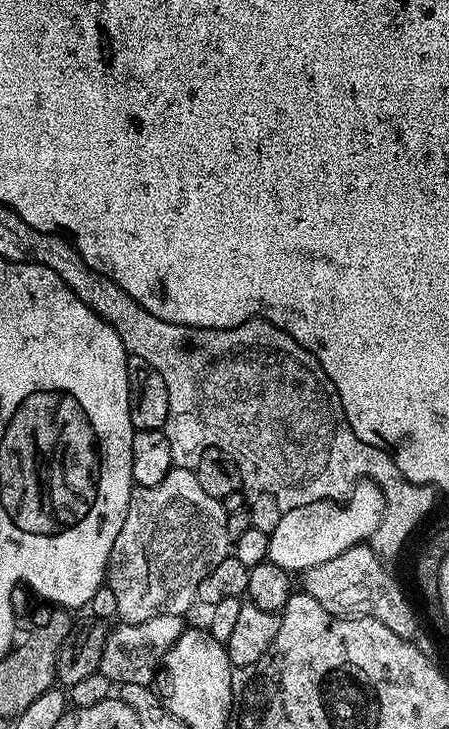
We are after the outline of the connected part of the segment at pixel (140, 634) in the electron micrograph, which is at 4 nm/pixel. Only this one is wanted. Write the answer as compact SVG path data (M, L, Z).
M158 614L158 618L149 618L147 622L138 622L137 624L120 622L117 625L117 628L113 627L109 631L106 642L102 646L102 656L98 671L116 686L121 684L151 685L154 680L154 673L159 669L160 662L164 659L166 650L170 650L170 646L174 646L174 642L183 634L186 620L184 616Z

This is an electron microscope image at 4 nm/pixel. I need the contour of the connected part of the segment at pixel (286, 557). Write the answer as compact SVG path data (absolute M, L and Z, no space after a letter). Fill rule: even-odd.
M363 479L343 502L319 500L284 512L278 527L268 535L267 563L282 566L282 570L290 574L302 574L310 566L338 558L338 554L350 550L355 544L371 541L386 514L384 500L386 494L379 486L373 480Z

